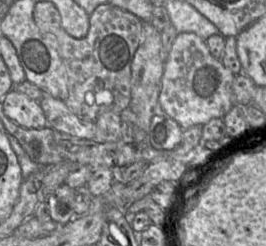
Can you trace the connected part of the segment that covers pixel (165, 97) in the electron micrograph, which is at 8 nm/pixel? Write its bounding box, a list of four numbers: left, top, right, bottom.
[159,33,235,130]

